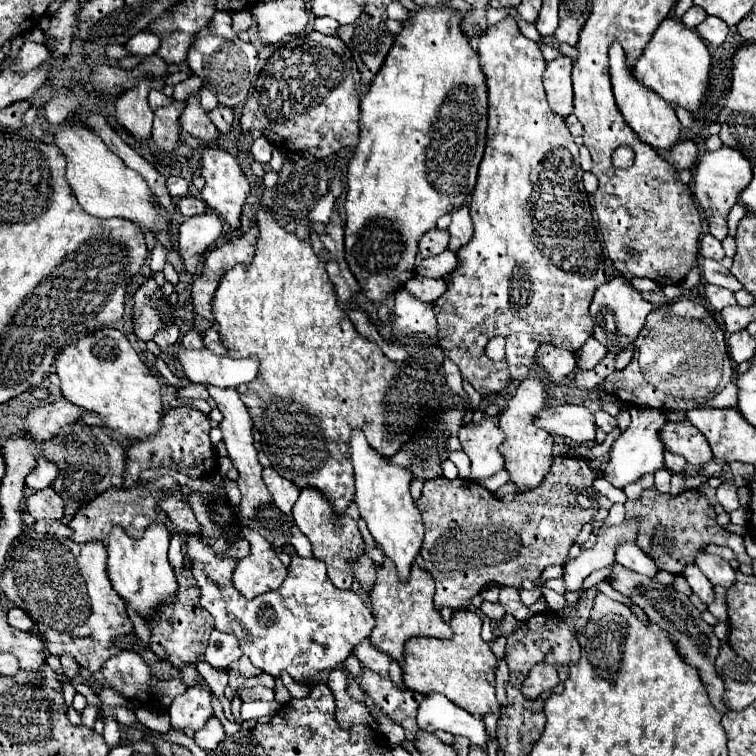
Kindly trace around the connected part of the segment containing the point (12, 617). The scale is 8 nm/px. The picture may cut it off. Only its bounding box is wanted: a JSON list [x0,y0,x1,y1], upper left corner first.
[8,607,32,631]

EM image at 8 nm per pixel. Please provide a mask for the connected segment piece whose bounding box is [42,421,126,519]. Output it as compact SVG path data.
M78 421L70 423L62 427L54 439L50 439L48 443L42 443L42 449L60 467L58 479L52 483L52 487L64 499L66 519L72 519L76 509L90 503L106 489L122 487L126 455L124 455L124 449L118 445L118 441L108 437L104 427L88 427L88 425L80 425Z

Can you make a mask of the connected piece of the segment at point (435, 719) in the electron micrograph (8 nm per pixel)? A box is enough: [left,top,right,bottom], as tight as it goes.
[418,693,490,747]

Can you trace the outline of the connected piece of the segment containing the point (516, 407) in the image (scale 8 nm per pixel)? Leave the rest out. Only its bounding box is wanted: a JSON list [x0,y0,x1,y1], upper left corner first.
[500,377,552,493]

